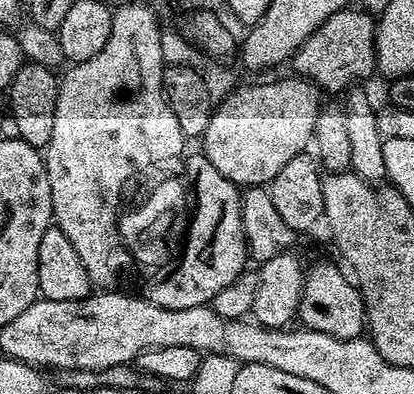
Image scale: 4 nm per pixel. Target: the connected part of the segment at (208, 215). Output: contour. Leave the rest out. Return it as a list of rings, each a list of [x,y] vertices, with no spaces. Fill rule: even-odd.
[[[203,152],[190,154],[183,159],[190,183],[191,206],[180,257],[176,260],[174,272],[165,278],[156,278],[153,286],[146,291],[148,301],[164,309],[188,309],[211,303],[212,298],[226,288],[226,284],[242,273],[244,261],[250,258],[240,219],[241,191],[226,180],[214,164],[210,164]]]

